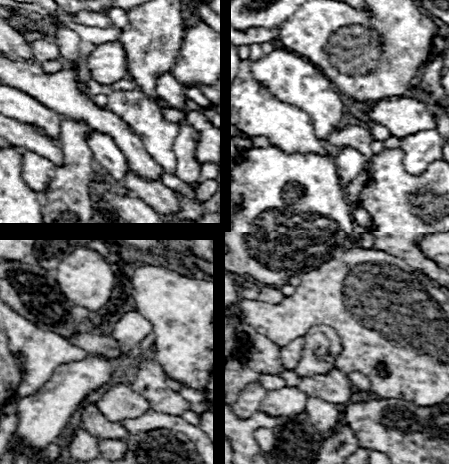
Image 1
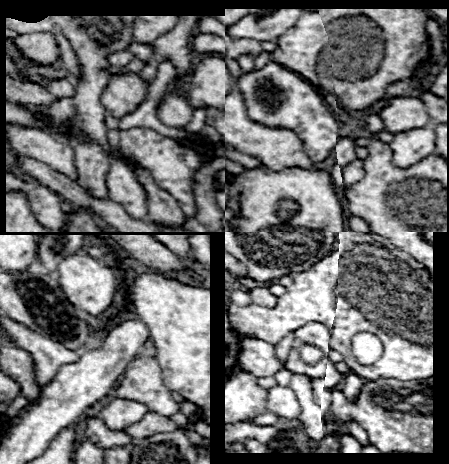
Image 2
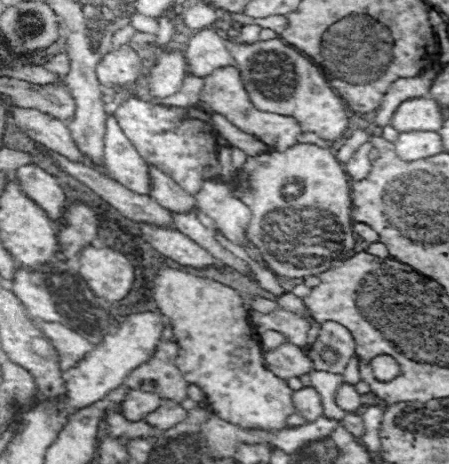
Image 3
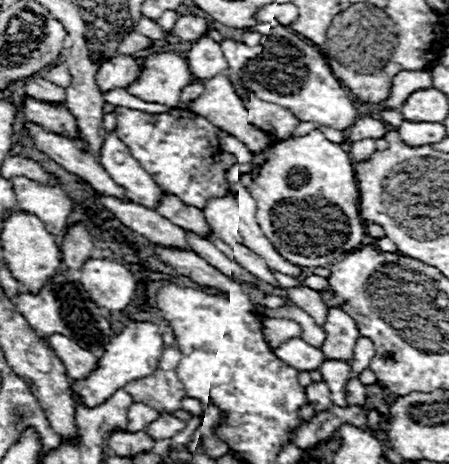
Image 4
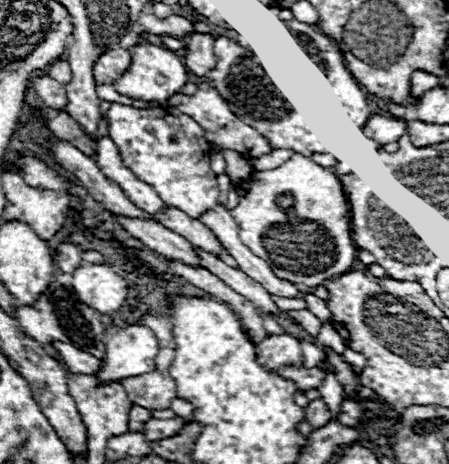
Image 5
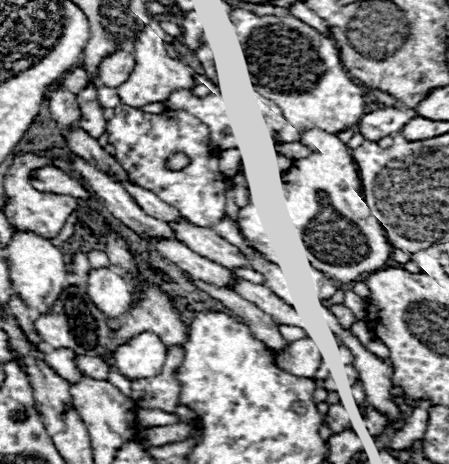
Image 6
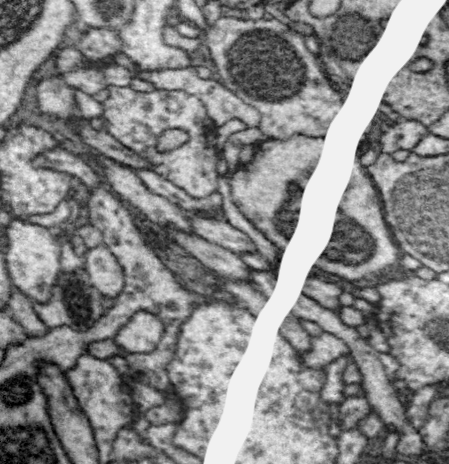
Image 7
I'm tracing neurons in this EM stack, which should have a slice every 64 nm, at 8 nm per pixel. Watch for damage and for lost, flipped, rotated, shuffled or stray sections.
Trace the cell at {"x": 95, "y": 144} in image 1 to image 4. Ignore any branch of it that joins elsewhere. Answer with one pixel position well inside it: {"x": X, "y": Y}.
{"x": 117, "y": 159}

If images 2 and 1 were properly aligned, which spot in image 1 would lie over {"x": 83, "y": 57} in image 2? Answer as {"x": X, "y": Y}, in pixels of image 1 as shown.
{"x": 72, "y": 22}

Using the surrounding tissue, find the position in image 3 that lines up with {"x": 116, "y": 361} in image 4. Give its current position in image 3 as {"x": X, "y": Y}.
{"x": 118, "y": 351}

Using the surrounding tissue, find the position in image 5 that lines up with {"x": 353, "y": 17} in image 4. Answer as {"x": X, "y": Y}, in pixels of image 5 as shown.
{"x": 366, "y": 13}

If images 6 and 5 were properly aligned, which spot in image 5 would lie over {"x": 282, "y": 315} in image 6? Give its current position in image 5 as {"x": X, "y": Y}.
{"x": 274, "y": 311}

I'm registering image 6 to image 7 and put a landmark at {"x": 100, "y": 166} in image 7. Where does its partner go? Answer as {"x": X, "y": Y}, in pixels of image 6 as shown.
{"x": 104, "y": 189}

